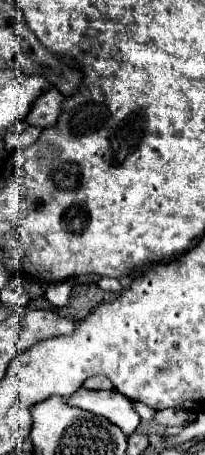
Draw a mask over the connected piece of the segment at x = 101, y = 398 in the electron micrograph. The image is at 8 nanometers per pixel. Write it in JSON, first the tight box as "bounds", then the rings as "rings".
{"bounds":[66,387,140,435],"rings":[[[80,387],[76,393],[72,393],[66,399],[68,405],[90,411],[94,415],[102,415],[106,419],[110,419],[114,425],[118,425],[126,435],[132,435],[138,425],[140,425],[140,417],[132,411],[132,405],[126,397],[122,397],[122,393],[118,393],[116,389],[110,391],[90,391]]]}

